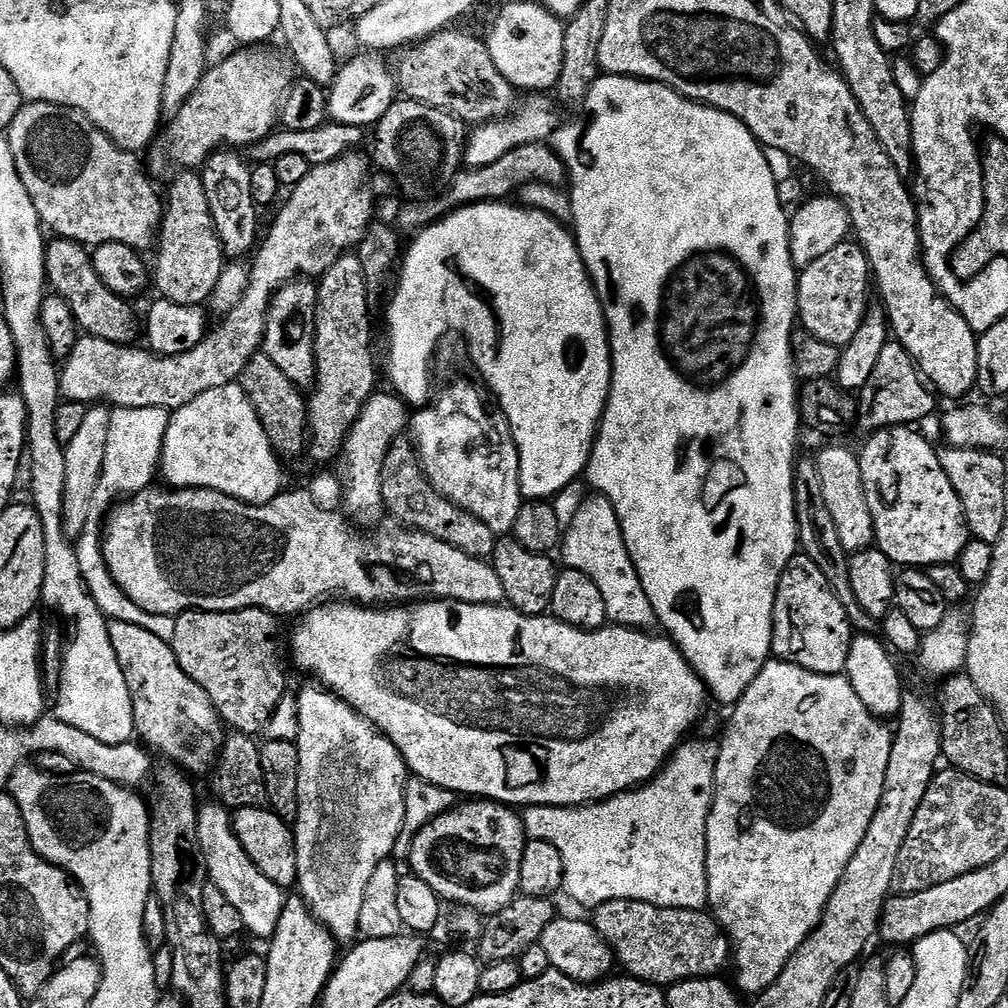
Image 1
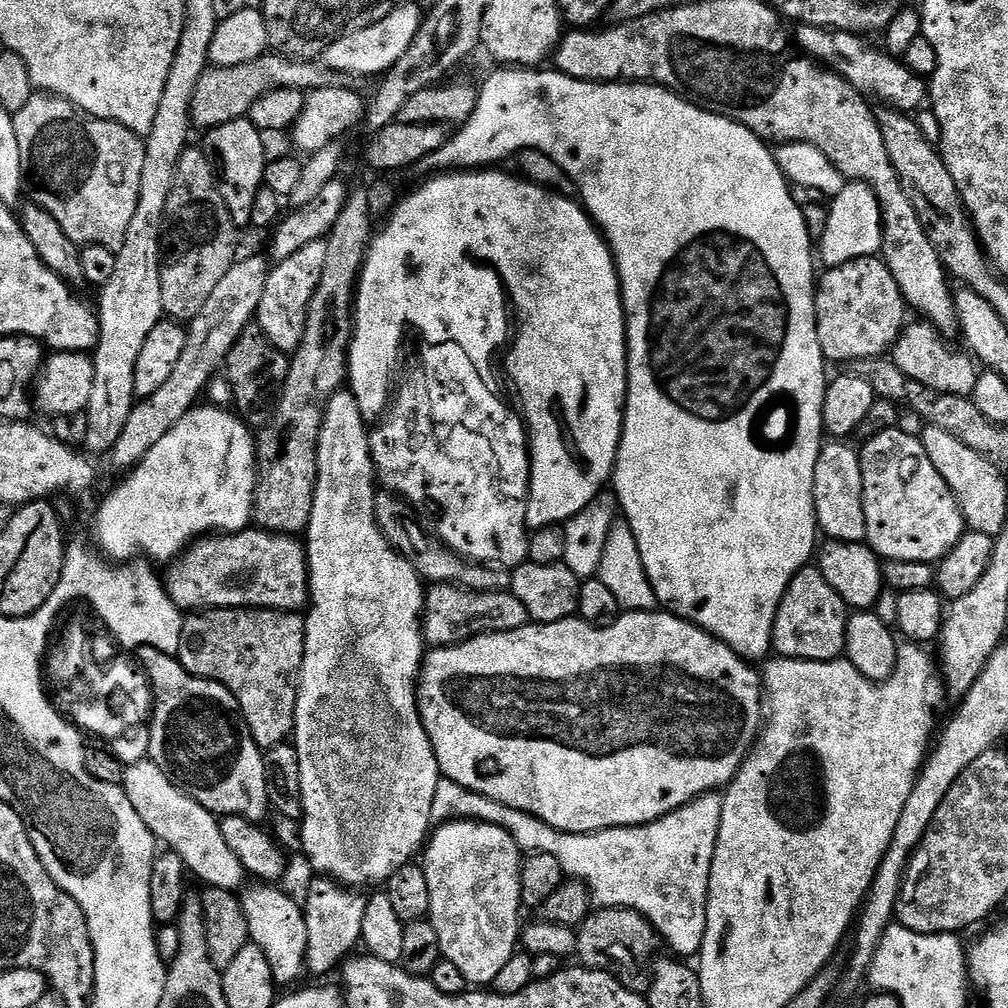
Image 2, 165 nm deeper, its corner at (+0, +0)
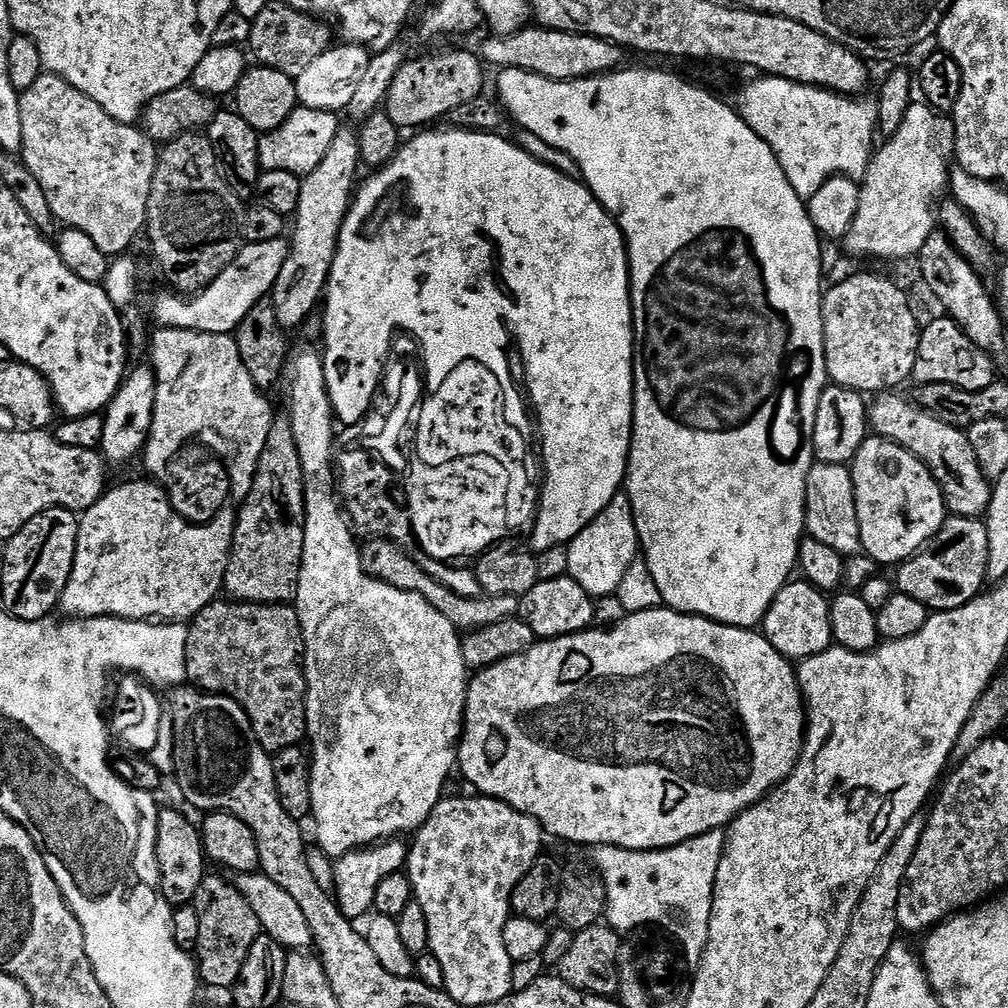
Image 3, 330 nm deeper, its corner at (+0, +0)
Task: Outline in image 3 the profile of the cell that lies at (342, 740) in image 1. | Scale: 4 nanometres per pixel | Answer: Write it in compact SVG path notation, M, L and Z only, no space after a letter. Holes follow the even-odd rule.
M312 348L302 349L297 356L295 353L290 360L290 375L287 380L288 412L286 412L286 418L292 427L294 446L298 446L298 458L302 462L304 471L304 553L302 554L302 570L298 578L294 607L304 635L304 673L308 683L306 740L307 743L312 743L312 748L310 747L312 762L311 819L316 820L315 843L327 856L339 858L358 848L366 848L386 840L403 837L405 835L403 832L415 833L428 821L430 814L445 795L444 783L447 782L448 775L454 772L458 764L458 745L464 730L464 702L468 693L470 669L462 658L461 633L450 622L450 618L438 614L438 610L434 610L434 606L430 606L430 602L426 602L426 598L422 598L422 594L414 594L410 590L398 590L398 586L390 586L386 582L375 580L362 566L360 544L358 540L355 540L357 537L354 535L353 525L342 504L336 501L336 488L332 485L334 453L338 447L338 439L336 440L338 424L334 419L330 394L326 390L323 355L317 349L315 352Z

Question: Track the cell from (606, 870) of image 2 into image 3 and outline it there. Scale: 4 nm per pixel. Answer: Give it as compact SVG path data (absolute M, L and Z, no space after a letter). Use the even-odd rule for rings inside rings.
M713 830L673 848L658 848L654 852L635 852L615 848L612 844L593 847L591 863L596 865L606 882L608 927L627 934L643 924L657 924L676 935L675 943L682 949L689 965L699 964L708 941L714 882L718 862L722 862L724 838L723 831Z

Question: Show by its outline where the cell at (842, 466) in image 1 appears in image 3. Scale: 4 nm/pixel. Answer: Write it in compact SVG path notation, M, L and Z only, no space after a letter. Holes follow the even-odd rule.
M813 463L806 478L804 527L811 539L830 546L830 550L838 550L842 557L855 556L861 551L858 506L854 498L854 482L849 465Z

